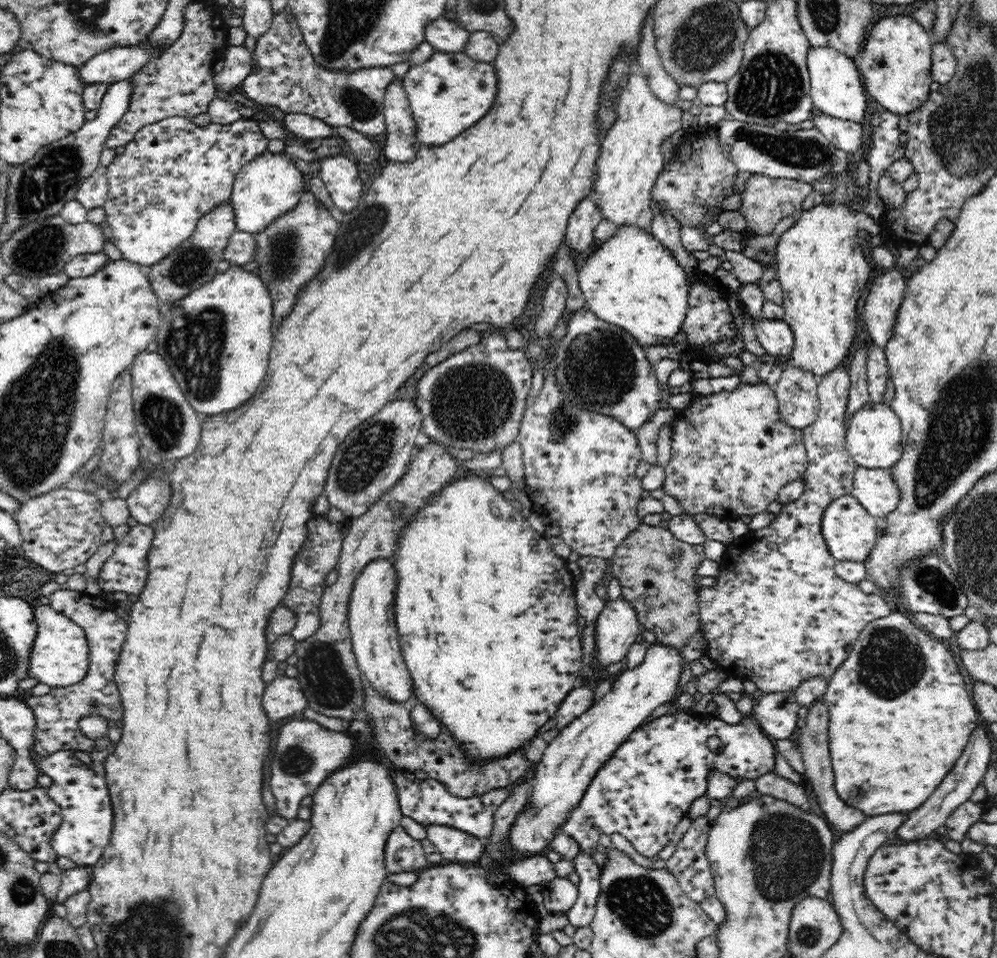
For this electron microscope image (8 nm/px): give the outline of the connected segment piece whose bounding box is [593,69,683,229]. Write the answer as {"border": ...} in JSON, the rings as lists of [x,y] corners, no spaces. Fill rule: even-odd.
{"border":[[[635,69],[627,78],[625,86],[620,90],[617,100],[617,121],[612,128],[603,136],[600,154],[596,160],[596,177],[593,184],[593,192],[597,196],[602,216],[614,222],[617,226],[634,224],[638,228],[649,229],[653,221],[651,212],[652,187],[656,179],[664,169],[664,154],[662,144],[668,137],[681,131],[683,110],[675,104],[664,103],[649,87],[647,76],[643,71]]]}

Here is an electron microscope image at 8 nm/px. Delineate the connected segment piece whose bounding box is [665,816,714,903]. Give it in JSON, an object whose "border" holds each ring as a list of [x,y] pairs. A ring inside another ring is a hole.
{"border":[[[705,816],[693,820],[688,830],[677,842],[676,851],[672,854],[672,857],[665,861],[666,868],[678,879],[682,890],[697,903],[710,894],[714,895],[713,874],[705,854],[710,827],[711,823]]]}

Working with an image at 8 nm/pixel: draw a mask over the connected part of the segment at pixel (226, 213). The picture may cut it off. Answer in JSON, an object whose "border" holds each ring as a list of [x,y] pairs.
{"border":[[[226,202],[213,208],[203,216],[196,225],[195,232],[179,248],[176,248],[163,260],[147,269],[148,280],[156,291],[161,304],[184,299],[190,292],[214,279],[218,273],[218,264],[224,259],[229,238],[236,230],[236,219],[232,211],[232,203]]]}

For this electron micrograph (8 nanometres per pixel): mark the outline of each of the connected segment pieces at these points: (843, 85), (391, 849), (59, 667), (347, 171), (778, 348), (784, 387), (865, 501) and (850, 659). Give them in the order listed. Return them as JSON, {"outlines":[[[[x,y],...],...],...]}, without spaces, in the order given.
{"outlines":[[[[810,46],[806,52],[806,64],[814,107],[820,112],[826,112],[828,116],[862,122],[868,106],[867,90],[855,61],[831,46]]],[[[401,825],[388,836],[385,849],[385,869],[389,873],[419,871],[429,867],[420,841],[408,835]]],[[[36,605],[32,613],[37,628],[30,648],[27,676],[51,687],[68,687],[80,682],[88,672],[88,641],[84,629],[49,605]]],[[[332,154],[322,158],[314,169],[326,185],[334,209],[342,214],[352,212],[362,196],[362,180],[352,159]]],[[[760,318],[755,323],[755,335],[768,355],[786,356],[794,348],[794,333],[784,319]]],[[[796,367],[783,368],[780,381],[774,386],[776,400],[778,401],[781,419],[797,429],[808,428],[819,415],[819,396],[817,395],[818,378],[812,372]]],[[[858,466],[853,476],[851,495],[872,516],[883,521],[898,510],[901,492],[891,469]]],[[[903,608],[891,610],[888,616],[882,616],[865,624],[862,632],[858,634],[856,640],[848,648],[848,654],[846,654],[844,662],[832,672],[823,699],[830,710],[829,750],[832,754],[832,764],[834,764],[834,776],[836,776],[836,793],[848,806],[862,810],[867,817],[910,812],[910,810],[916,810],[920,804],[924,804],[924,800],[938,788],[938,784],[948,774],[948,770],[952,770],[956,760],[962,756],[962,752],[968,744],[968,738],[974,736],[976,728],[980,728],[977,720],[978,712],[974,701],[966,690],[964,676],[960,674],[954,656],[944,646],[941,639],[932,637],[920,628],[914,622],[910,613]]]]}

